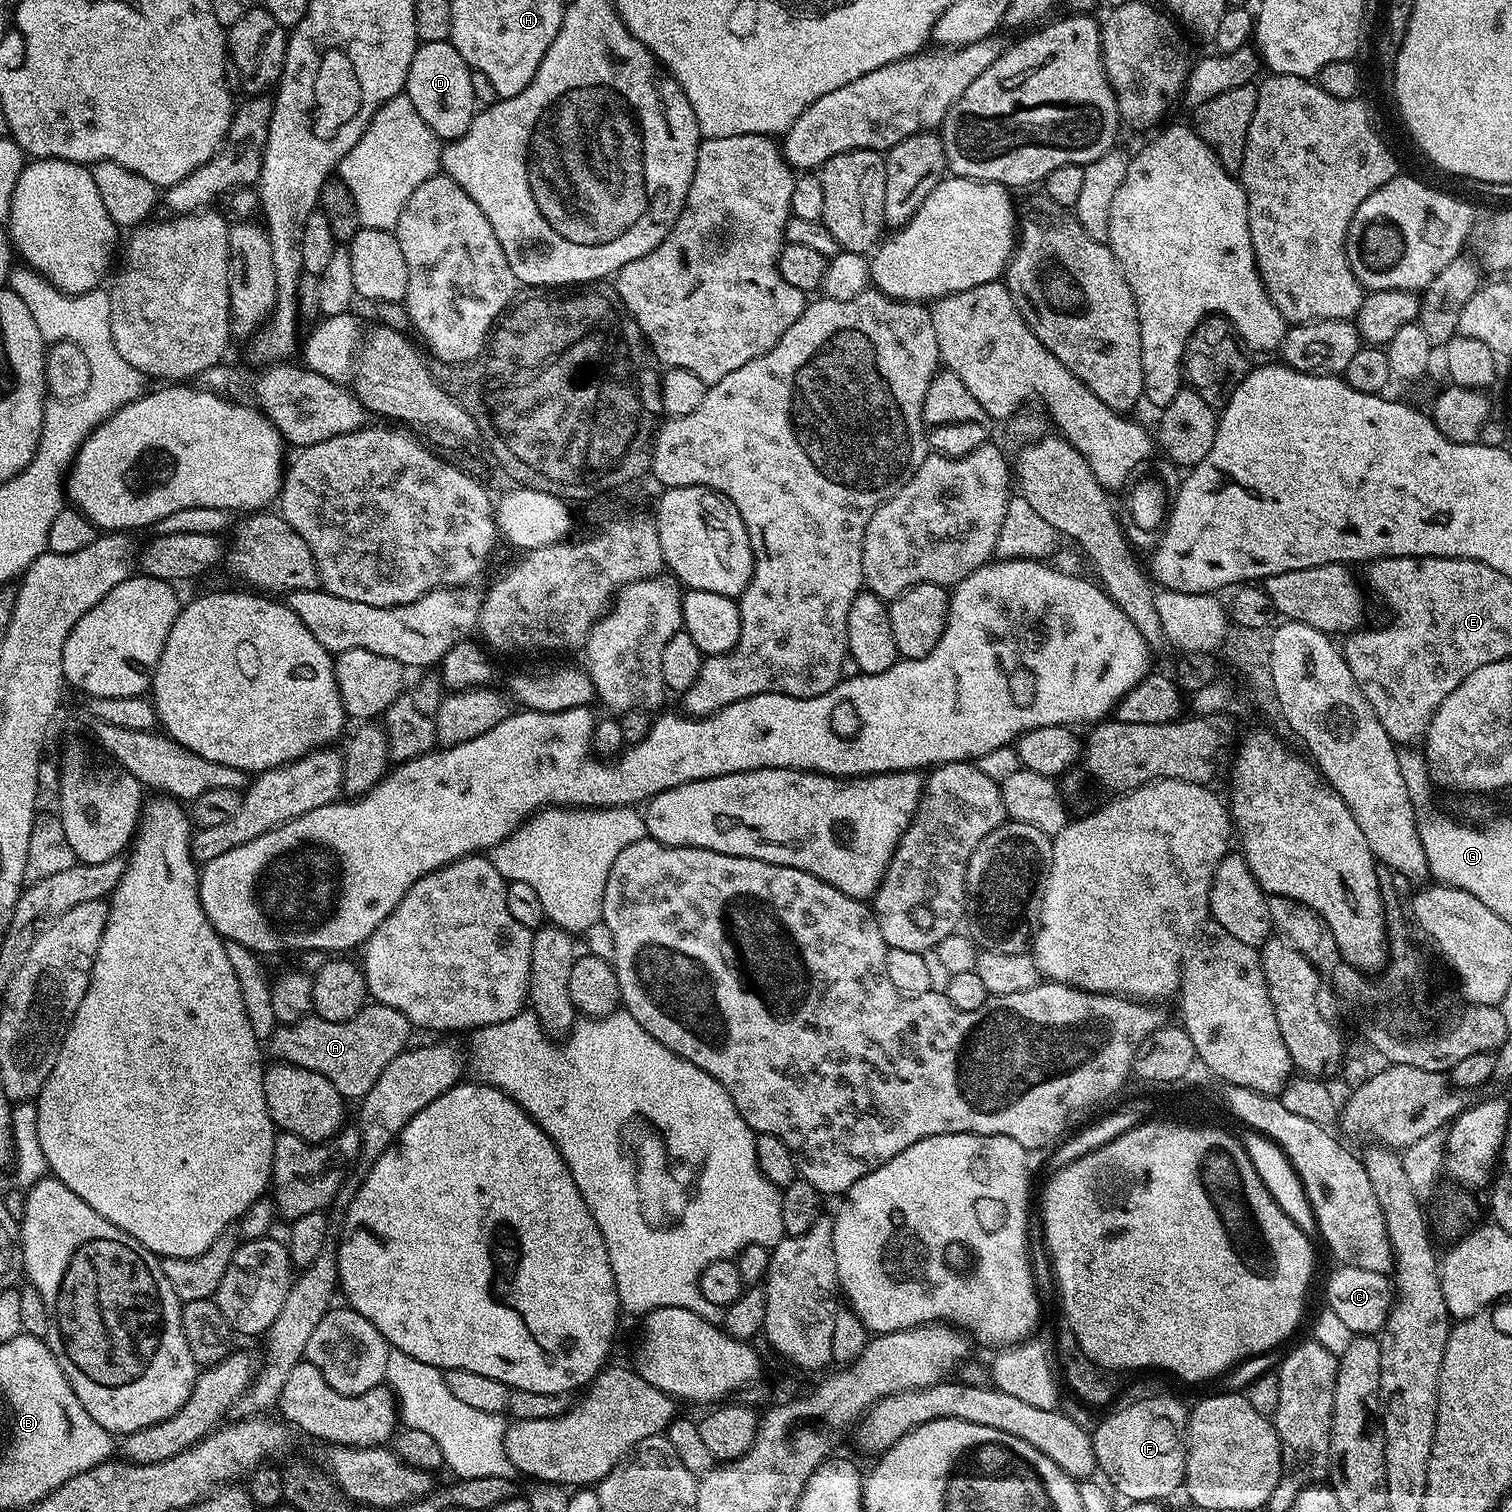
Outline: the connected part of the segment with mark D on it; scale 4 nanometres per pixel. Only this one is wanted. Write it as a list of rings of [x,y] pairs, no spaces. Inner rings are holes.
[[[448,40],[423,42],[417,47],[410,62],[406,95],[414,102],[417,116],[434,130],[441,142],[457,140],[470,130],[470,122],[478,111],[476,88],[472,85],[474,73],[458,50]]]

